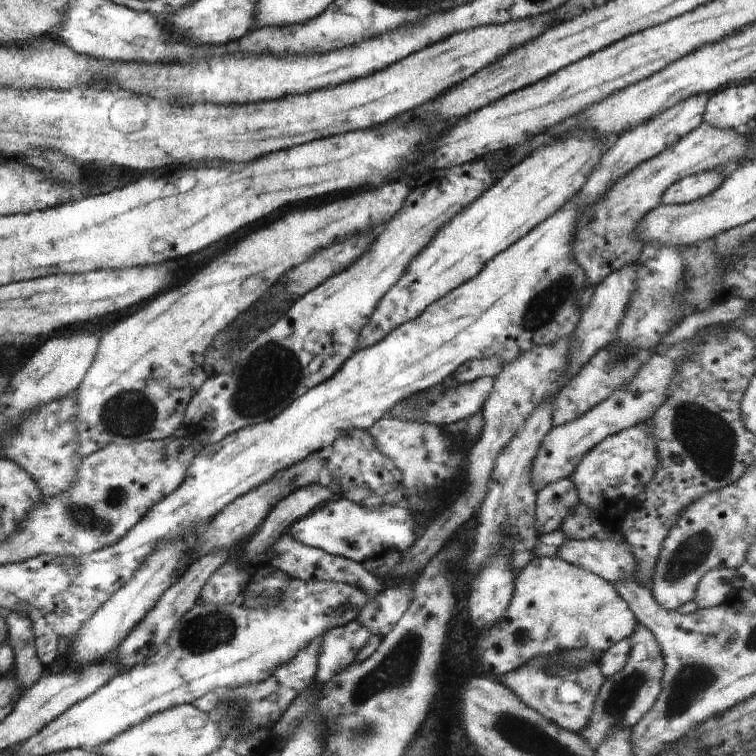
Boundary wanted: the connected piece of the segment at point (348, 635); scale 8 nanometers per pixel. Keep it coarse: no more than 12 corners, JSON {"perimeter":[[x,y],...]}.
{"perimeter":[[358,621],[326,631],[316,684],[355,662],[371,636]]}

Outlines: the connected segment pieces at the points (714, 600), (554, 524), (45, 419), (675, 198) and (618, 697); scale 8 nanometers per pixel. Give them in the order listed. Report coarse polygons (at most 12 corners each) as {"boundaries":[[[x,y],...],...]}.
{"boundaries":[[[736,569],[709,570],[693,601],[700,609],[724,604],[735,588]],[[570,477],[538,491],[535,529],[561,528],[581,503]],[[76,399],[32,410],[3,456],[44,497],[68,490],[83,461]],[[715,170],[681,178],[660,204],[683,205],[708,196],[723,180]],[[638,624],[624,668],[605,678],[578,733],[595,752],[662,690],[665,662]]]}

